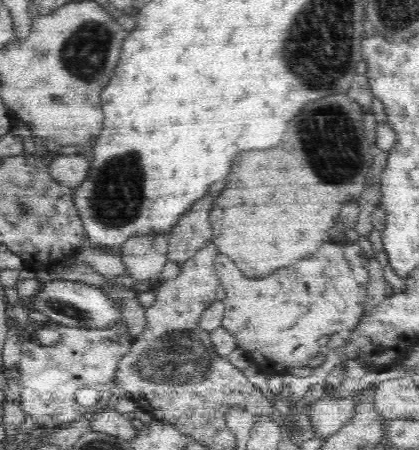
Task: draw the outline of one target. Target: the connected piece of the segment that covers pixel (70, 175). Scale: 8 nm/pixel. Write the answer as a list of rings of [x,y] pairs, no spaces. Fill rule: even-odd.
[[[60,154],[48,166],[51,177],[61,186],[78,188],[85,181],[90,161],[81,154]]]

